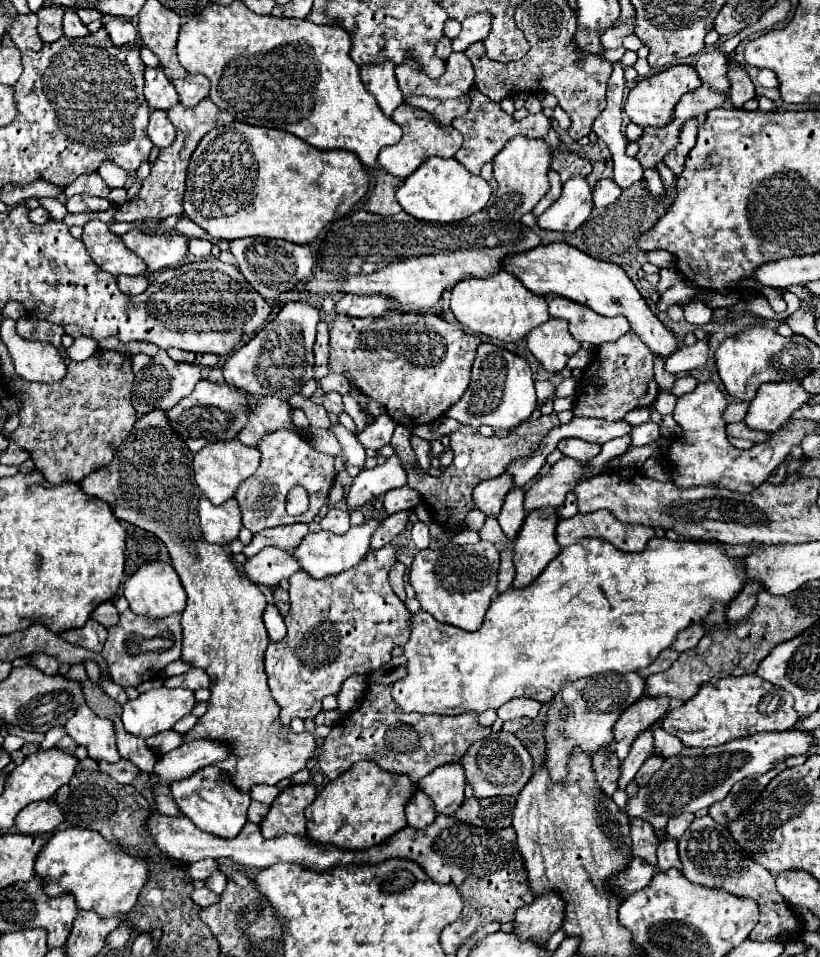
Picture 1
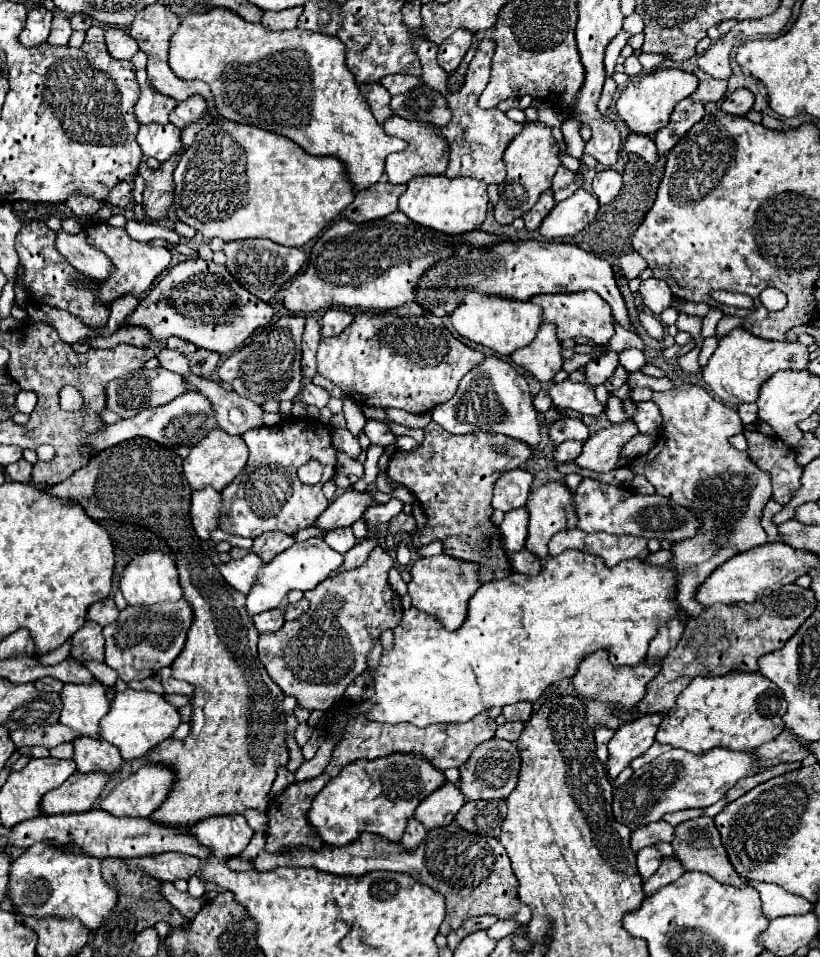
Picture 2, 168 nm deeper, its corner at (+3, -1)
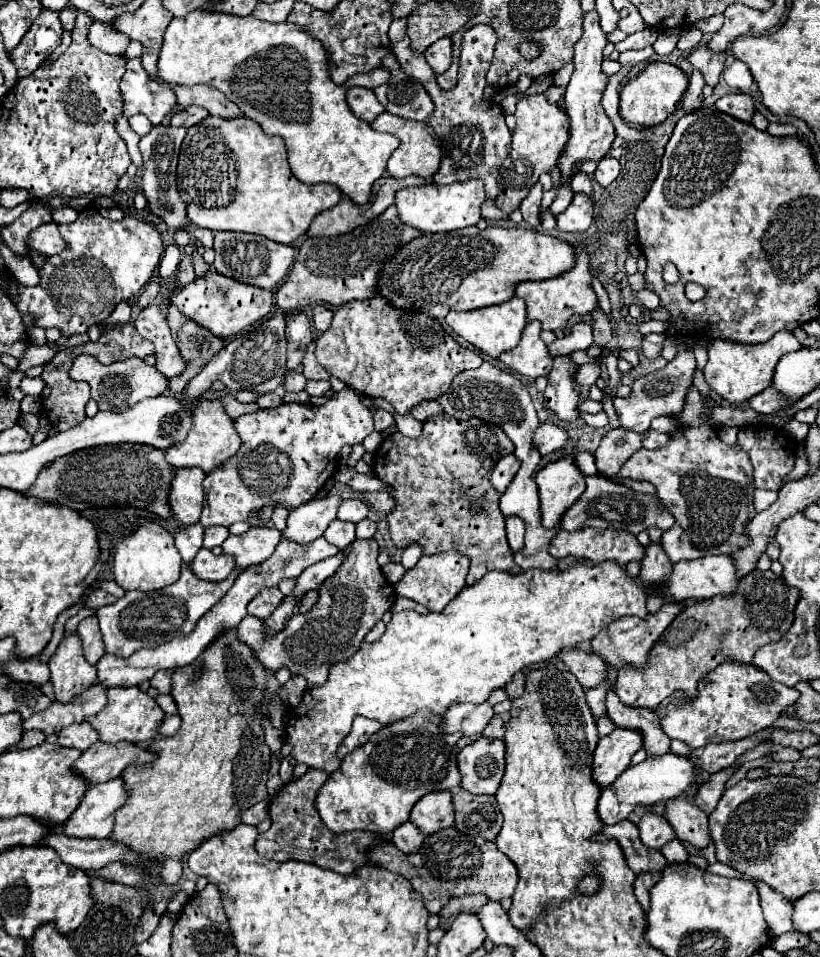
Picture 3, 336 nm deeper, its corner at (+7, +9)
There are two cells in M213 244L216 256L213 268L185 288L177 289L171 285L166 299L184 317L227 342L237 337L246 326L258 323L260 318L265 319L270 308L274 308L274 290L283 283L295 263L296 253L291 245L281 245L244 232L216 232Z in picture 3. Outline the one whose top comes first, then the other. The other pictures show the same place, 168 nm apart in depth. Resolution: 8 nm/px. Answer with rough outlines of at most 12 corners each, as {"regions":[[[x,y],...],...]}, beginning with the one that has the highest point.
{"regions":[[[214,233],[213,269],[276,290],[295,263],[291,245]],[[213,268],[166,299],[225,342],[274,308],[274,291]]]}

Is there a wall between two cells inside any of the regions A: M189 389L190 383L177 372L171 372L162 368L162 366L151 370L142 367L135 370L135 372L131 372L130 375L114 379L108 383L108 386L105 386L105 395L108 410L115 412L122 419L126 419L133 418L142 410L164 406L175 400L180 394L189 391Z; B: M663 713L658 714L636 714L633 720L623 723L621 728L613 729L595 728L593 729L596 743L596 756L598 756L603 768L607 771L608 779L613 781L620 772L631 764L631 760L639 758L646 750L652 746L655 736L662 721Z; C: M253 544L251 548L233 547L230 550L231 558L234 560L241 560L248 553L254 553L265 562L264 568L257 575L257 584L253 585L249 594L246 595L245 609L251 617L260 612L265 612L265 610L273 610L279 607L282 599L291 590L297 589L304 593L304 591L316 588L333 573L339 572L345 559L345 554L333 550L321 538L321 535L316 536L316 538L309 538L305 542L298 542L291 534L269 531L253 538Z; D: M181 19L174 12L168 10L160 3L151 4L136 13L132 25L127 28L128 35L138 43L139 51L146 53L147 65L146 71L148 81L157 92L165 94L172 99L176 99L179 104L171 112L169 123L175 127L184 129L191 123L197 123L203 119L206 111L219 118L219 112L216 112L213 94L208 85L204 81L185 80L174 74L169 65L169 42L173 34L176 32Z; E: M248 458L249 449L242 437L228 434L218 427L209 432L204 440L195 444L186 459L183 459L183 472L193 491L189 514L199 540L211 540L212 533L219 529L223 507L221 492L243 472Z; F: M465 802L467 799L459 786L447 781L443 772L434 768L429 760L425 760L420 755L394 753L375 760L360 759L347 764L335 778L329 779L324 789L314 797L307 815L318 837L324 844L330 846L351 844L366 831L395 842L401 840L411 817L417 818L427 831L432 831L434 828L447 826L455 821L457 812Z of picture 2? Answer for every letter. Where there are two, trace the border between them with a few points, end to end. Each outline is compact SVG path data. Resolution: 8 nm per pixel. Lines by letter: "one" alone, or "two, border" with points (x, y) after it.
A: one
B: two, border (614, 731), (606, 744), (608, 755), (605, 769)
C: two, border (297, 541), (281, 552), (265, 563)
D: two, border (179, 103), (189, 95), (198, 94), (206, 101), (207, 110)
E: two, border (193, 491), (210, 486), (220, 493)
F: two, border (447, 781), (431, 791), (417, 804), (412, 814), (413, 816)

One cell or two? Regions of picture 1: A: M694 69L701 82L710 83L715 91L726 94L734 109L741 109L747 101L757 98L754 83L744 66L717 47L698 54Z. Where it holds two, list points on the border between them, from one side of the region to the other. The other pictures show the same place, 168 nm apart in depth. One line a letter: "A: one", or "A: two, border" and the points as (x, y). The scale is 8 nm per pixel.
A: two, border (729, 56), (727, 60), (727, 77), (729, 82), (727, 94)

